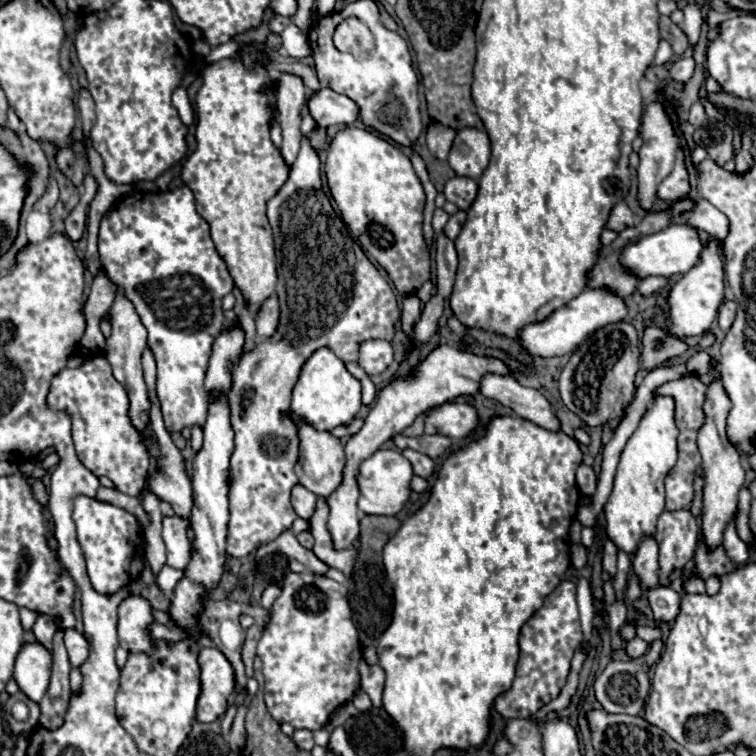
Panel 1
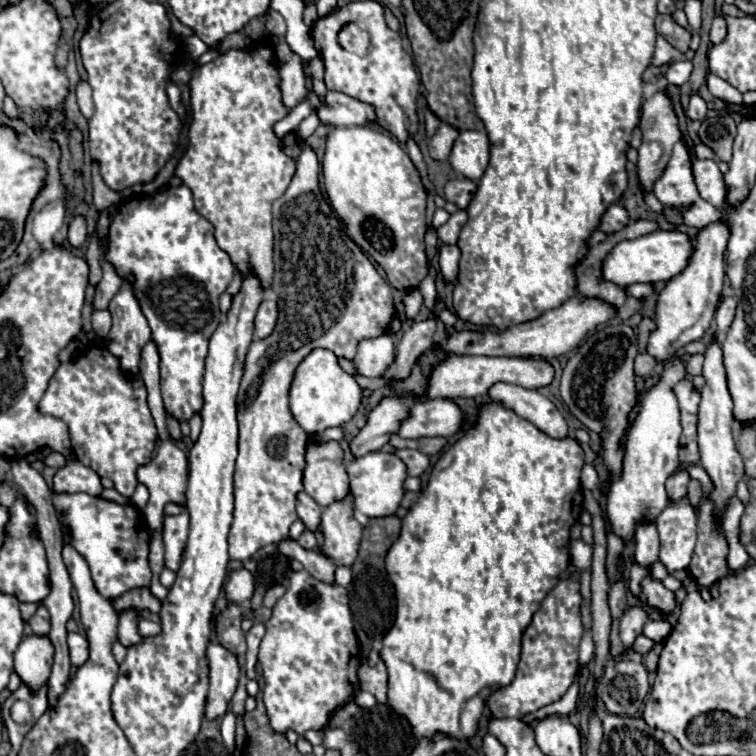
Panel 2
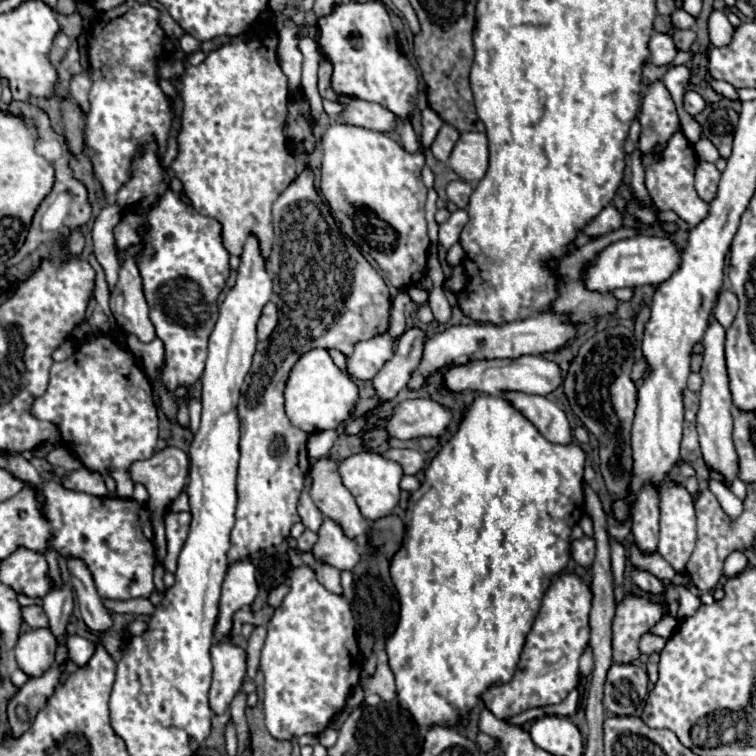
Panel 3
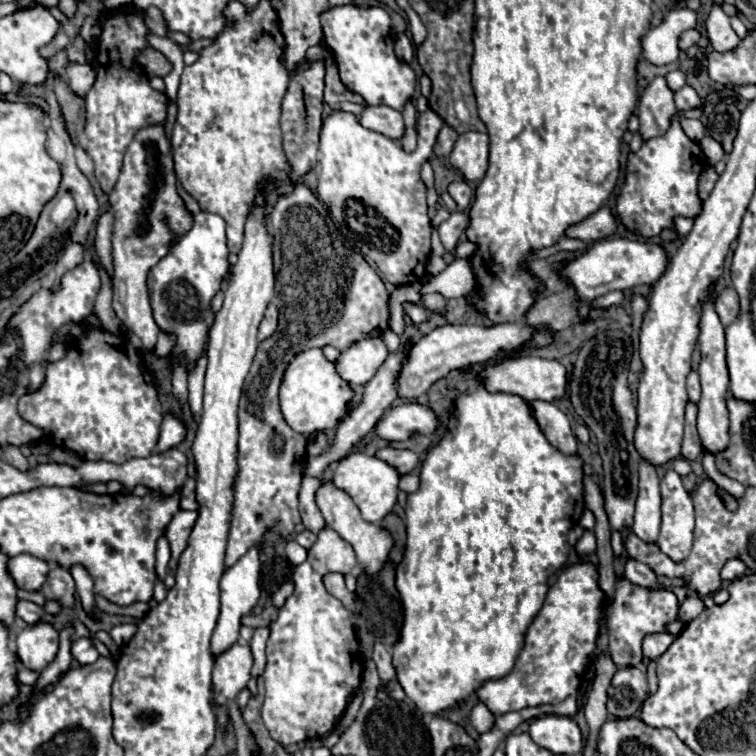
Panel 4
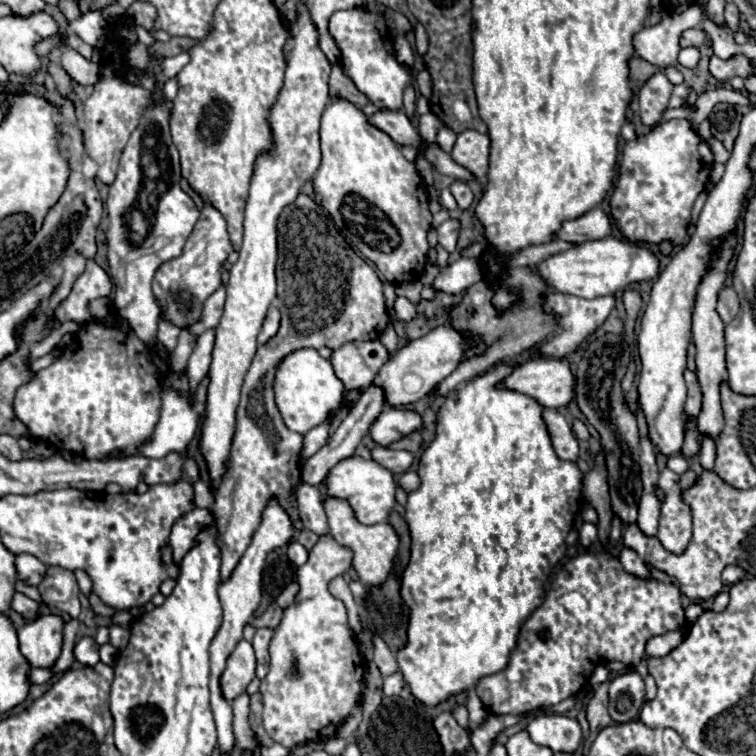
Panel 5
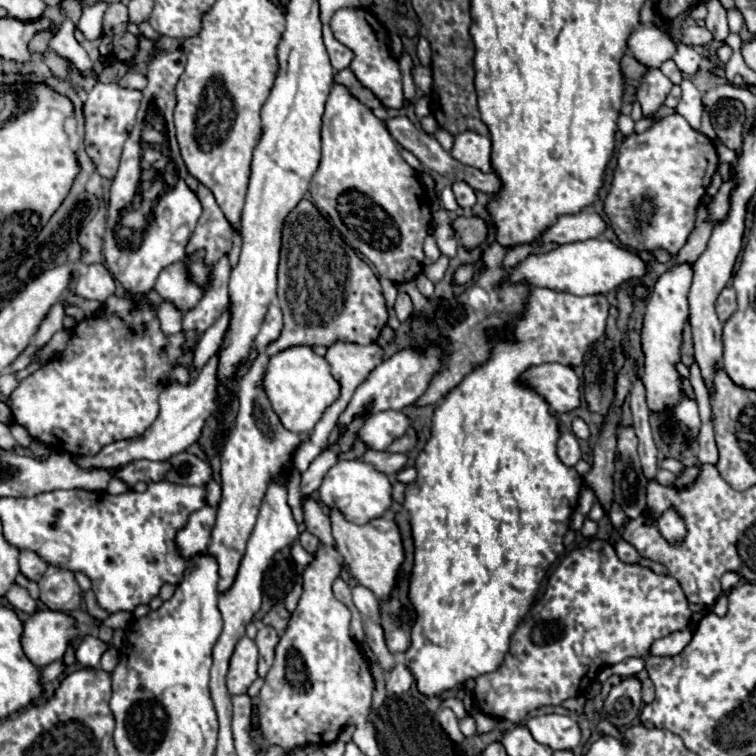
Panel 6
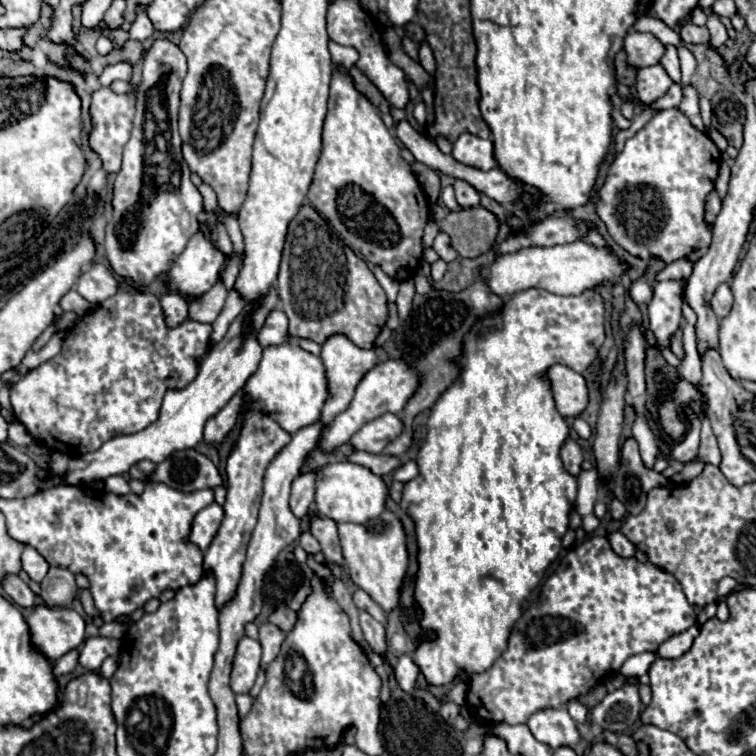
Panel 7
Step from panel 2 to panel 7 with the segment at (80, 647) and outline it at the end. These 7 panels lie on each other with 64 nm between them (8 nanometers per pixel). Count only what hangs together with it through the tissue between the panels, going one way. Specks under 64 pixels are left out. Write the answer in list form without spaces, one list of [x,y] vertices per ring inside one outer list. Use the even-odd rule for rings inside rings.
[[[88,638],[84,642],[84,648],[80,650],[80,664],[90,670],[96,672],[100,670],[102,662],[108,656],[118,656],[120,652],[120,642],[112,640],[112,638]]]

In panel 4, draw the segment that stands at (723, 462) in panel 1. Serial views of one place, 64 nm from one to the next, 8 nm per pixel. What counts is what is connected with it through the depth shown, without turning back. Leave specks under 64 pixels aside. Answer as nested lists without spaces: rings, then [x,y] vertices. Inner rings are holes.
[[[710,290],[706,302],[702,304],[700,314],[700,334],[698,334],[698,346],[700,346],[700,382],[702,382],[702,398],[698,402],[698,434],[702,438],[702,446],[710,450],[712,454],[720,452],[720,448],[728,446],[728,410],[726,410],[726,396],[728,392],[728,368],[726,368],[726,346],[724,346],[724,324],[720,322],[716,310],[714,310],[714,292]]]

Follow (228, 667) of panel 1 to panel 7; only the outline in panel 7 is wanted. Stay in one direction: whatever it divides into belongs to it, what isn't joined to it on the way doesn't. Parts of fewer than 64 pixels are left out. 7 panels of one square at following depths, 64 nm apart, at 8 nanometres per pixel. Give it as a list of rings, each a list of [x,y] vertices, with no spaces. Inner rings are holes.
[[[244,636],[238,642],[238,650],[234,656],[234,668],[232,668],[232,678],[230,678],[230,688],[236,694],[246,694],[256,682],[256,674],[260,668],[260,658],[262,658],[262,646],[258,640],[252,640]]]

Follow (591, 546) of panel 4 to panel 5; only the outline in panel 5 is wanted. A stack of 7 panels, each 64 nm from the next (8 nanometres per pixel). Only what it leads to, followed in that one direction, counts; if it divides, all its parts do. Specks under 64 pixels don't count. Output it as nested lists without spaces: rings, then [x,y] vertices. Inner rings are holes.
[[[584,524],[584,526],[580,528],[580,542],[582,542],[584,546],[590,546],[592,542],[596,542],[596,538],[598,538],[598,528],[596,528],[596,524]]]

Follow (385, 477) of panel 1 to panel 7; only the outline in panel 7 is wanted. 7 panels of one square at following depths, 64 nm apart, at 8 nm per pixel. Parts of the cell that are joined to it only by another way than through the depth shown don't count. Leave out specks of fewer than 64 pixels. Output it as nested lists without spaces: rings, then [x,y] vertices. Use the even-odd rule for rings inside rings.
[[[336,462],[316,470],[316,494],[314,502],[322,518],[332,518],[334,522],[356,522],[364,524],[382,514],[388,488],[380,476],[368,472],[368,468],[352,462]]]

